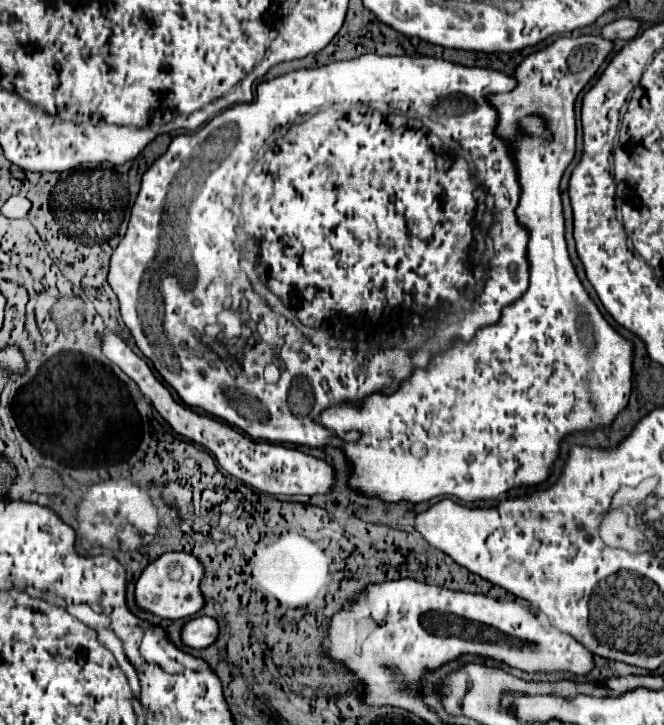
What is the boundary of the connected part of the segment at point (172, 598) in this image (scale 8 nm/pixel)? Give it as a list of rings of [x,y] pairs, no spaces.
[[[172,551],[160,555],[152,561],[140,575],[136,583],[138,607],[162,617],[162,619],[184,619],[192,617],[204,607],[204,595],[200,591],[200,581],[204,577],[204,565],[196,555],[184,551]]]

